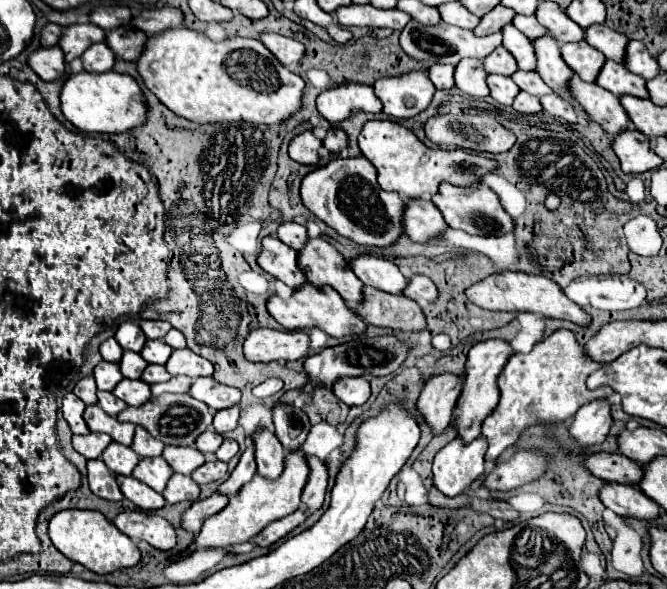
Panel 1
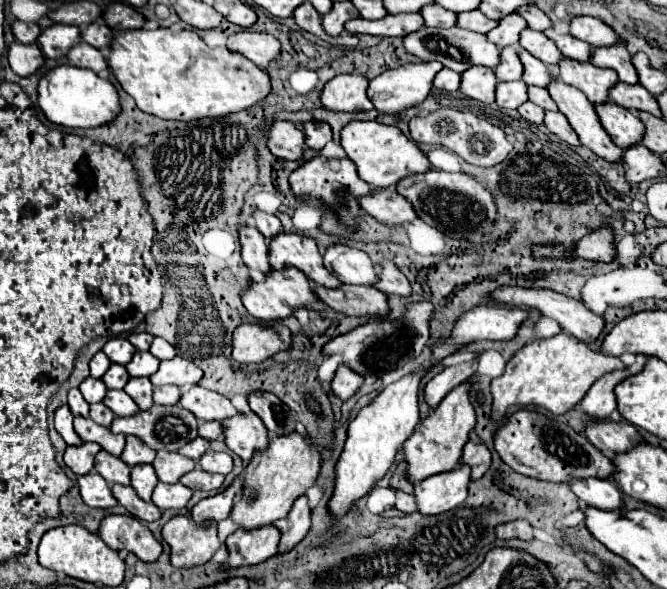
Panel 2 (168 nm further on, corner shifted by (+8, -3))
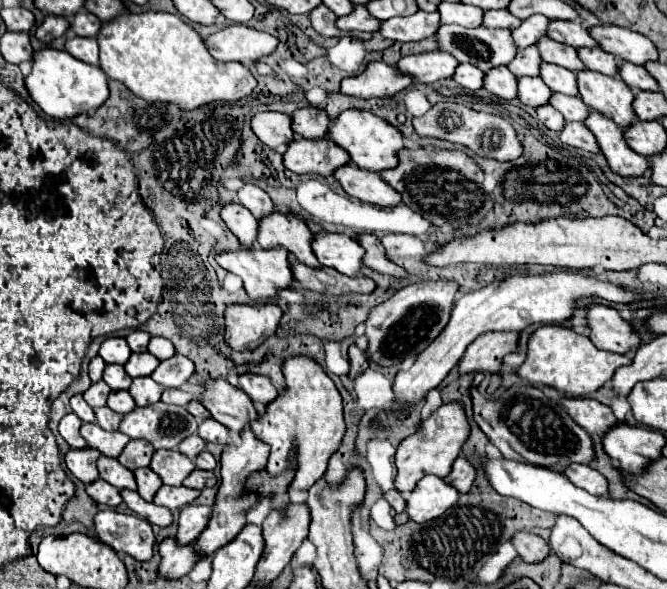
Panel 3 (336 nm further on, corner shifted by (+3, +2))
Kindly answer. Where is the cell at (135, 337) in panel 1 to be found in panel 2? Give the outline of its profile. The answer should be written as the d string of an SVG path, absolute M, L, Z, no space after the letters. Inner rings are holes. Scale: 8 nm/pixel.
M112 338L112 340L108 340L108 342L104 344L102 352L110 358L110 362L126 366L126 364L132 360L136 348L134 348L126 338Z

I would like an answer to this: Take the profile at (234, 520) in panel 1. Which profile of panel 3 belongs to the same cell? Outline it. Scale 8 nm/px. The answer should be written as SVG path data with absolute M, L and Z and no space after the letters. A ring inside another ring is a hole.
M289 357L283 365L283 373L287 379L285 395L279 395L277 401L265 407L263 415L253 423L251 429L259 441L271 447L267 473L271 477L285 473L291 467L291 457L295 457L297 465L289 489L307 491L311 485L315 485L315 481L323 477L329 457L339 449L343 441L345 421L341 395L331 377L309 357Z

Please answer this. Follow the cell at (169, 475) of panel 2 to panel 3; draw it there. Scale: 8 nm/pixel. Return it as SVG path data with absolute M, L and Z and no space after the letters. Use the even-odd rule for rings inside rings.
M161 449L155 451L149 467L161 477L165 485L181 485L183 479L195 469L195 461L177 449Z

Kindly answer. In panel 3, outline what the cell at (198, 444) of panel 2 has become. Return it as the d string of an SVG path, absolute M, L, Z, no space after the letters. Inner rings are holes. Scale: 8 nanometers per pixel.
M191 435L191 437L187 437L187 439L179 445L179 451L181 451L183 455L187 455L189 459L195 459L203 449L205 449L205 441L203 441L199 435Z

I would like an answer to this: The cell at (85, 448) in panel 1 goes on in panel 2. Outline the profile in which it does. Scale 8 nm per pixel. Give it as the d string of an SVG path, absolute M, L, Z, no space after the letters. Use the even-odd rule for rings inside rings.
M84 442L80 446L68 446L64 452L64 464L76 474L90 474L94 468L94 456L100 452L100 446L94 442Z

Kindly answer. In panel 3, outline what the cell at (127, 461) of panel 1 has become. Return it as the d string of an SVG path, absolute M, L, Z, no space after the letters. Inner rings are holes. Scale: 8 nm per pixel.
M101 455L99 461L97 461L97 469L99 469L99 477L105 479L107 483L111 483L117 489L135 489L137 487L133 471L129 471L127 467L123 467L113 457Z

